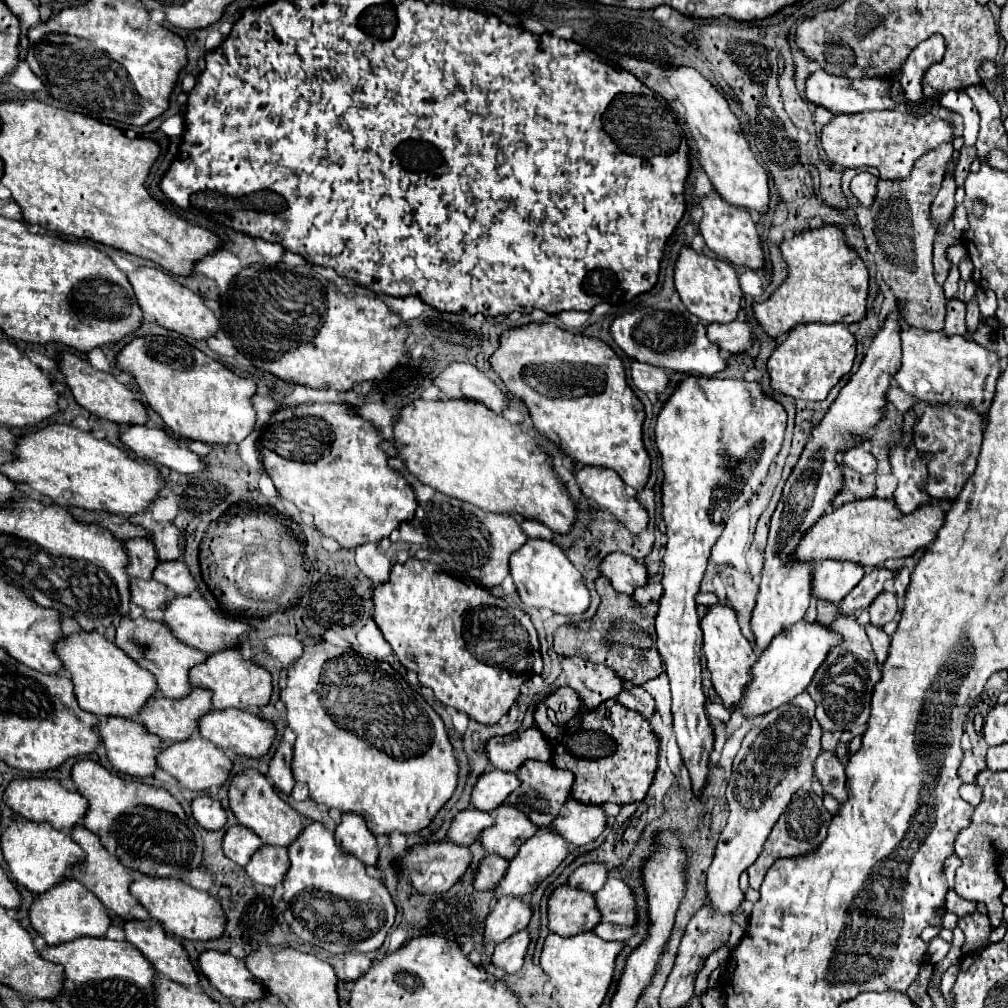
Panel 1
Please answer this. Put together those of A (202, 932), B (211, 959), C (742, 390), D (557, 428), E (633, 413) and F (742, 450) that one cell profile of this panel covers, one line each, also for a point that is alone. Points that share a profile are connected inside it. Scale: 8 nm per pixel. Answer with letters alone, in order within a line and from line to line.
A
B
C F
D E

